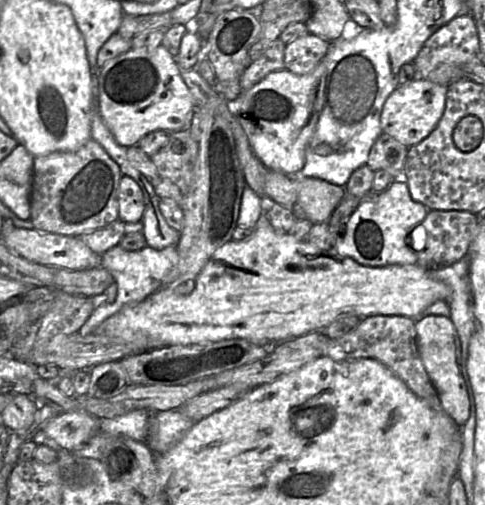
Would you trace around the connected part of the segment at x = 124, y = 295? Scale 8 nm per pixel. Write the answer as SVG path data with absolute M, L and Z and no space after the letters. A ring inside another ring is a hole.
M118 244L105 251L102 255L102 266L111 272L117 282L117 296L111 303L100 303L81 326L77 334L85 336L94 333L97 327L106 319L116 314L126 306L143 301L149 295L157 291L163 286L166 276L175 267L177 262L177 245L168 246L160 250L146 246L139 251L127 251Z

